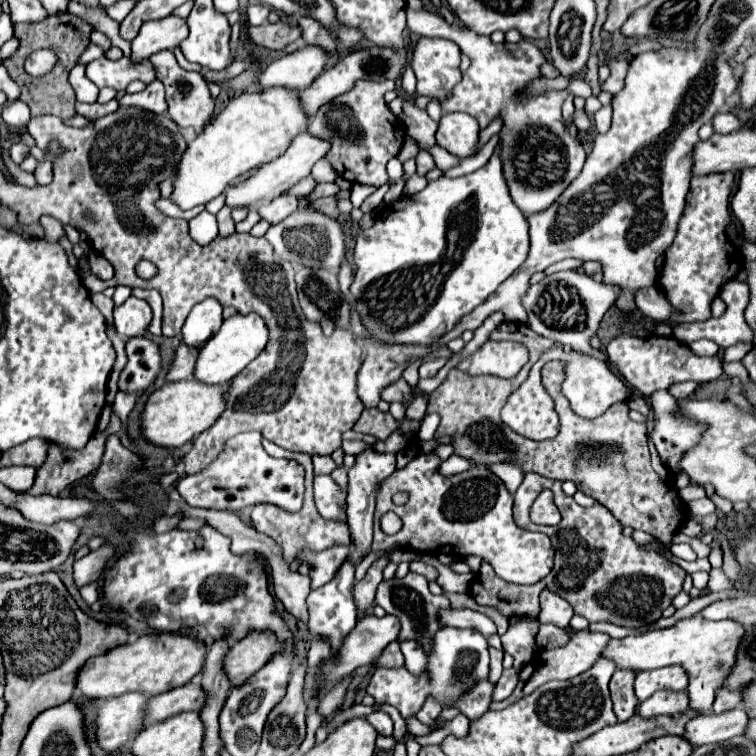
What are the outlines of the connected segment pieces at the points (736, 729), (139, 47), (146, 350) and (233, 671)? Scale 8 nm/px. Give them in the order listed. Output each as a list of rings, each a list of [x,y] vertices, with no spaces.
[[[742,708],[724,712],[724,714],[710,714],[710,716],[696,716],[688,720],[682,738],[696,746],[716,744],[740,736],[748,724],[748,716]]]
[[[168,16],[162,20],[146,22],[140,28],[138,36],[130,42],[130,46],[132,46],[130,62],[138,64],[138,62],[150,58],[154,52],[178,48],[186,36],[188,36],[188,24],[182,18]]]
[[[138,336],[128,340],[126,352],[128,352],[128,364],[120,374],[118,386],[126,392],[142,392],[160,372],[158,346],[152,340]]]
[[[250,632],[246,638],[242,638],[240,642],[234,642],[230,646],[230,652],[228,656],[224,656],[224,672],[230,680],[232,686],[240,686],[248,676],[252,676],[254,672],[258,672],[270,658],[272,654],[276,654],[282,646],[278,644],[276,636],[272,632]]]

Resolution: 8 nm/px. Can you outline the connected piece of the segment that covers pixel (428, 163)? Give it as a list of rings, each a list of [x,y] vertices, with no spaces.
[[[418,152],[418,156],[416,156],[416,172],[420,174],[420,176],[424,176],[428,170],[432,170],[434,168],[434,160],[432,160],[432,156],[428,154],[428,152]]]

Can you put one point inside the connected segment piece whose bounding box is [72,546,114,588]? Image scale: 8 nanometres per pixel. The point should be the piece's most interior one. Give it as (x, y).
(86, 570)

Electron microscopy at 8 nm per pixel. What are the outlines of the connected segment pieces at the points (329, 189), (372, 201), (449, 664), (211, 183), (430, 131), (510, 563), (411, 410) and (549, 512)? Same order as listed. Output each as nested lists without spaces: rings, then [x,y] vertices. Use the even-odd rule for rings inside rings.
[[[332,182],[332,184],[318,184],[308,196],[302,196],[302,198],[310,198],[310,200],[316,200],[316,198],[322,198],[322,196],[334,196],[338,194],[338,186]]]
[[[390,182],[388,184],[384,184],[384,186],[380,186],[380,188],[376,188],[376,192],[374,194],[370,194],[364,202],[362,202],[362,206],[360,206],[360,210],[366,214],[366,212],[374,212],[374,208],[382,202],[382,198],[384,198],[384,194],[388,192],[388,186],[390,186]]]
[[[442,628],[434,638],[434,650],[428,656],[428,672],[422,676],[410,674],[406,668],[376,668],[370,676],[370,684],[366,688],[368,694],[374,696],[380,704],[396,706],[402,714],[402,718],[408,718],[416,714],[426,696],[432,694],[440,704],[452,706],[452,702],[462,696],[468,688],[472,688],[478,680],[488,678],[488,642],[486,638],[476,630],[466,628]]]
[[[270,88],[260,94],[246,92],[230,100],[230,104],[208,122],[196,140],[188,144],[180,158],[180,166],[176,166],[176,176],[172,178],[174,190],[170,200],[182,210],[210,202],[238,176],[284,154],[290,140],[302,130],[306,130],[306,114],[300,108],[298,92]]]
[[[414,96],[406,98],[402,104],[402,110],[406,114],[404,118],[404,126],[406,126],[406,134],[412,136],[414,140],[418,140],[420,148],[430,148],[436,144],[436,128],[438,124],[426,114],[426,110],[418,108],[414,102]]]
[[[420,454],[402,470],[392,472],[392,476],[380,484],[374,510],[372,546],[382,546],[378,548],[382,556],[372,562],[364,580],[354,586],[358,610],[368,610],[374,606],[374,594],[376,586],[382,582],[382,570],[388,564],[390,552],[398,546],[426,554],[444,552],[460,558],[474,554],[488,562],[502,580],[518,584],[534,584],[552,570],[554,548],[550,538],[546,534],[528,532],[516,526],[512,518],[514,496],[504,488],[502,480],[498,480],[486,466],[474,466],[456,476],[440,476],[438,466],[440,458],[436,454]],[[396,492],[408,492],[408,502],[404,506],[396,506],[392,502]],[[388,510],[402,518],[402,528],[394,536],[386,536],[380,530],[380,516]]]
[[[414,396],[414,400],[412,400],[412,404],[408,406],[408,410],[406,410],[406,416],[408,418],[416,418],[416,420],[420,420],[422,416],[424,416],[424,412],[426,412],[426,400],[424,400],[426,396]]]
[[[549,489],[543,490],[542,494],[534,500],[532,508],[530,508],[530,520],[534,524],[548,524],[548,526],[554,526],[560,522],[560,512],[556,508]]]

